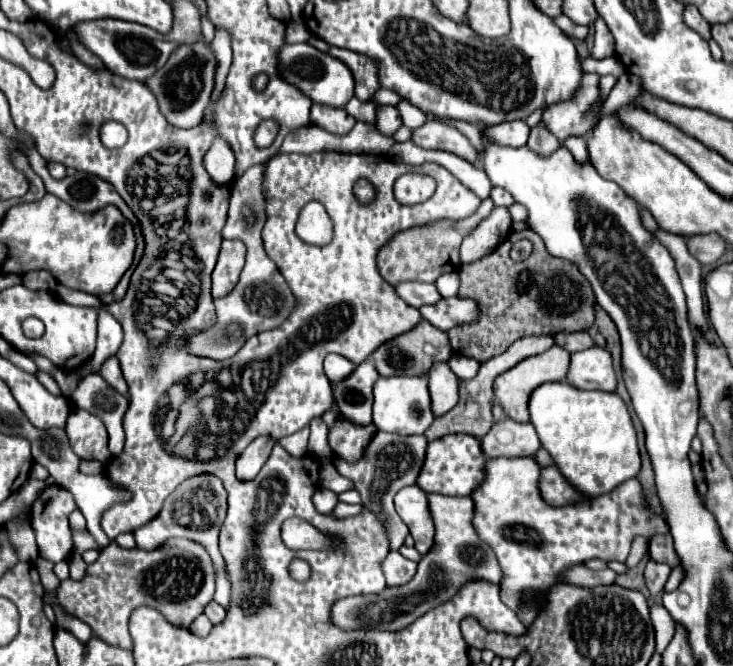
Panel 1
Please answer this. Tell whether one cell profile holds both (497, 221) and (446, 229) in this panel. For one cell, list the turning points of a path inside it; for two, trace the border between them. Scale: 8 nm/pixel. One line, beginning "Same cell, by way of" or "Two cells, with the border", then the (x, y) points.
Two cells, with the border (461, 265), (459, 249), (463, 239), (479, 223), (482, 223), (482, 220), (487, 218), (495, 207)

